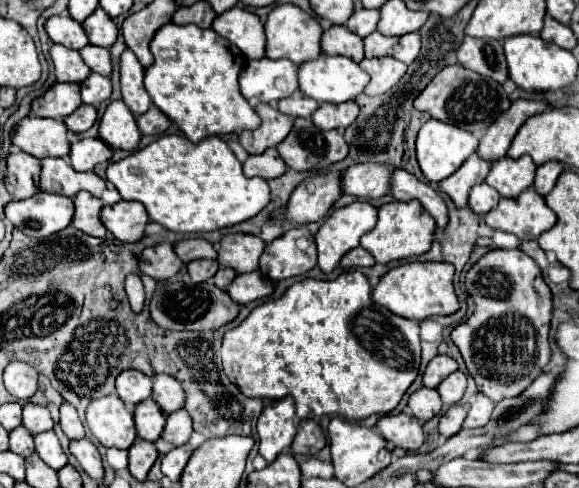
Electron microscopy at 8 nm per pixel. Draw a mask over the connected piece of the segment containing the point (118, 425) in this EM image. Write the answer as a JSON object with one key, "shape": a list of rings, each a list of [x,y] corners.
{"shape":[[[111,393],[101,399],[93,399],[87,407],[87,425],[93,437],[103,447],[129,449],[137,439],[133,425],[133,413],[123,405],[123,401]]]}

